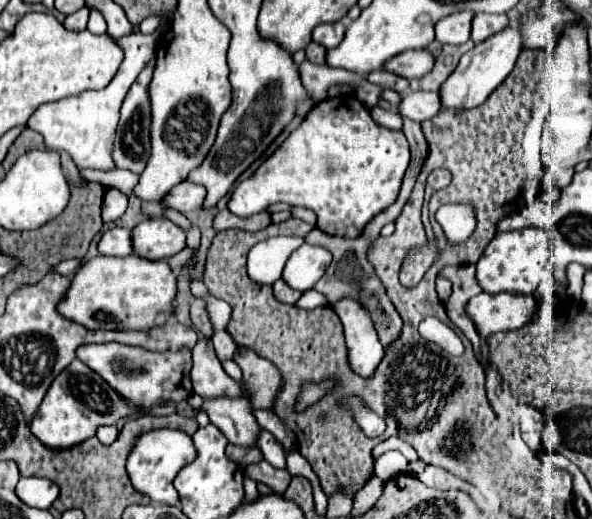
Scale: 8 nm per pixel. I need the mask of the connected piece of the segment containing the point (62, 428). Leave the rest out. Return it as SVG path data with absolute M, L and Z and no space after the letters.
M75 359L53 379L39 409L35 411L35 417L31 419L31 431L47 447L63 449L77 445L87 437L93 437L99 425L115 425L129 415L137 413L123 405L123 399L105 381L101 381L101 377L95 371L87 369L87 365Z

